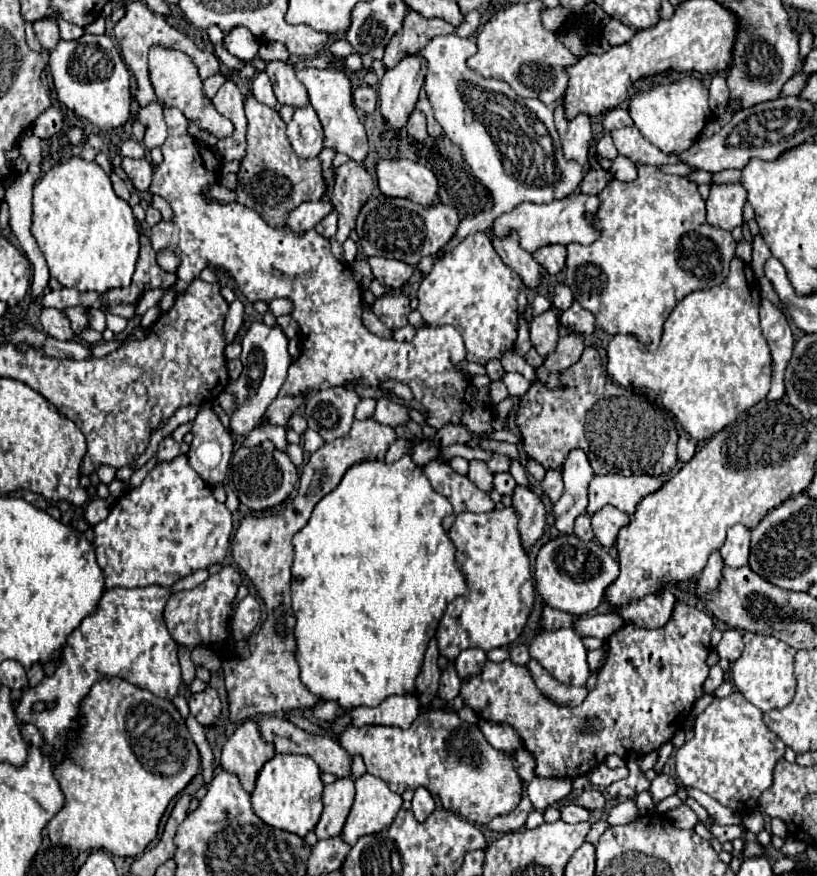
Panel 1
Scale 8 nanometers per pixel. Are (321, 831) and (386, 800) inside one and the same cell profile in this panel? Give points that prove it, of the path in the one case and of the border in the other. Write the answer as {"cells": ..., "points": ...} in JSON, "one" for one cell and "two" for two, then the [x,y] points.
{"cells":"two","points":[[340,836],[342,834],[342,829],[344,828],[344,823],[346,822],[348,815],[350,814],[355,799],[355,781]]}

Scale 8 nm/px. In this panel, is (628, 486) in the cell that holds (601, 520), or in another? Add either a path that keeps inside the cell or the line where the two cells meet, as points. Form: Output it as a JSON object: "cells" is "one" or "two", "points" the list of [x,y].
{"cells":"two","points":[[591,516],[606,505],[613,505],[631,516]]}

